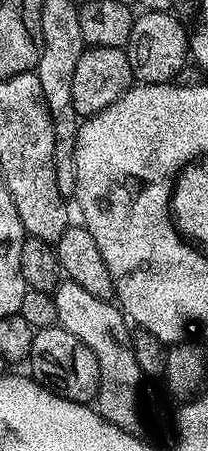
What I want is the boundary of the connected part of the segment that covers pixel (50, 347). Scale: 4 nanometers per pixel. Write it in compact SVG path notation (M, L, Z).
M60 328L38 329L33 338L33 346L29 357L30 375L43 384L51 392L61 398L72 400L78 404L90 405L99 393L99 367L97 358L81 338L69 334L69 330Z

